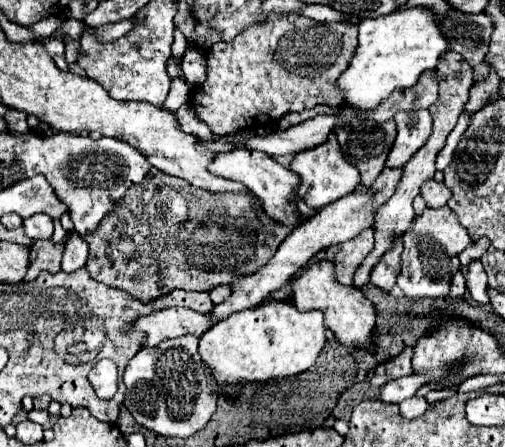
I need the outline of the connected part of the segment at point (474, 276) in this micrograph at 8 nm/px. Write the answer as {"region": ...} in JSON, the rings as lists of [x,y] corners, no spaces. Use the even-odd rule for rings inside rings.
{"region":[[[473,262],[467,268],[461,268],[461,274],[467,280],[467,290],[471,294],[471,298],[479,304],[489,304],[489,296],[487,296],[487,274],[483,270],[481,262]]]}

